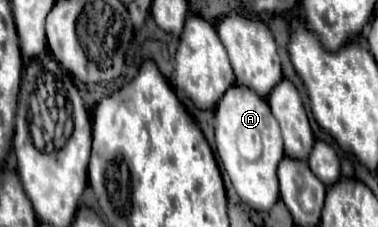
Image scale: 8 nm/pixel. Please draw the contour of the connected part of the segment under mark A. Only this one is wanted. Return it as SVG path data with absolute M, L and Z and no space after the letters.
M233 84L215 106L215 142L221 164L241 202L255 210L269 210L279 200L277 164L285 156L283 138L265 98L247 86Z

